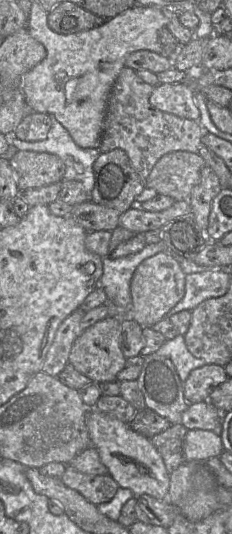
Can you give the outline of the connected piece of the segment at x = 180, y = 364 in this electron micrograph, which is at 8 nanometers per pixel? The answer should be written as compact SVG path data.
M180 334L173 339L166 340L156 353L169 358L173 362L183 383L192 370L207 364L205 360L190 353L184 336Z

